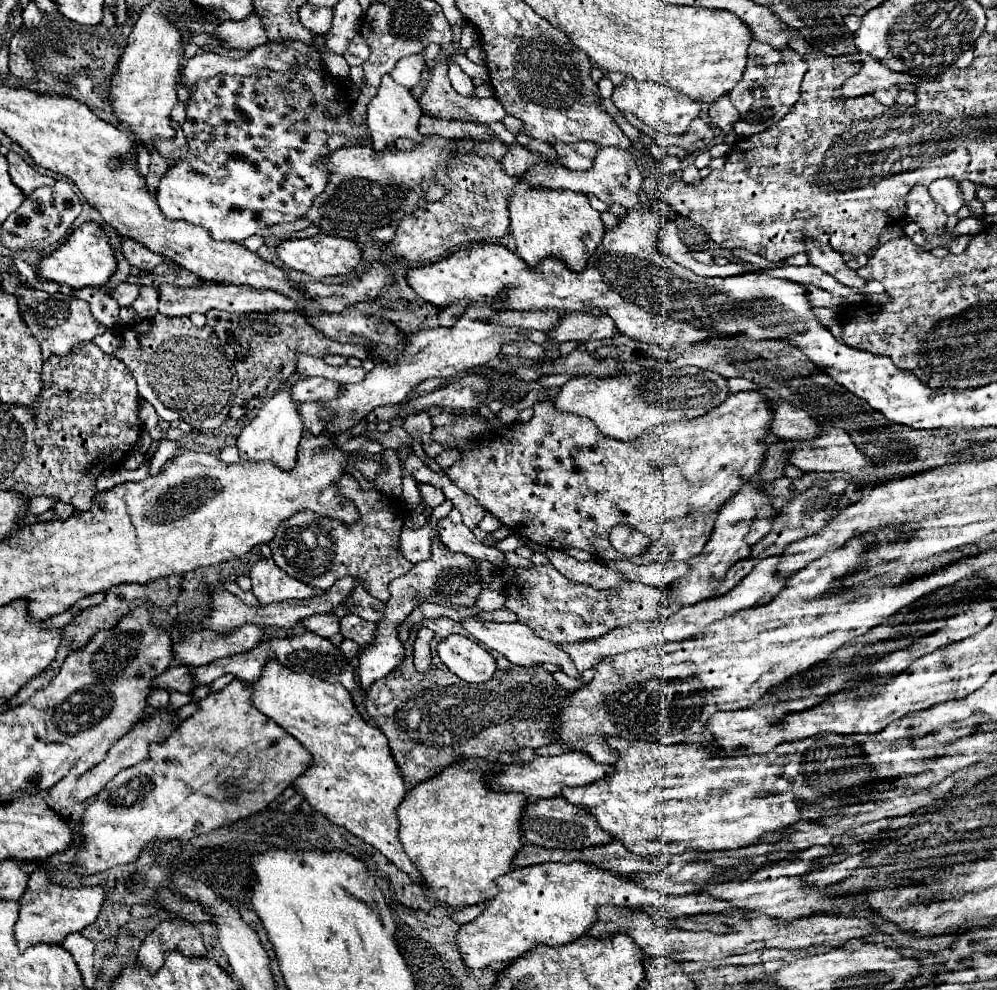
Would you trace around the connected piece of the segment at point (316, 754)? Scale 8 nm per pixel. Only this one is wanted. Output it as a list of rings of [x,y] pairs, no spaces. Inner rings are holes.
[[[271,660],[271,664],[267,664],[267,668],[263,668],[263,676],[259,676],[259,680],[249,684],[249,690],[251,690],[253,706],[259,712],[263,712],[267,718],[275,720],[293,738],[297,738],[299,744],[313,758],[309,770],[305,770],[305,774],[301,774],[293,782],[295,792],[301,794],[317,814],[323,814],[333,824],[347,828],[363,842],[375,846],[399,870],[409,874],[415,882],[421,882],[417,868],[413,866],[413,862],[409,860],[409,856],[405,854],[405,850],[397,838],[399,820],[395,816],[395,808],[401,804],[409,786],[399,776],[399,768],[393,762],[385,734],[379,728],[367,724],[359,716],[359,712],[353,706],[351,694],[341,684],[329,684],[325,680],[319,680],[317,676],[291,672],[289,668],[283,668],[283,664],[279,664],[279,660]]]

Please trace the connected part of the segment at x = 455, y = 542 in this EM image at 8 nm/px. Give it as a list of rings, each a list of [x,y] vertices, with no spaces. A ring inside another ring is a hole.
[[[447,516],[447,518],[439,520],[437,530],[441,534],[441,542],[447,544],[449,550],[471,554],[473,558],[487,560],[487,562],[491,562],[493,566],[499,566],[499,568],[505,566],[505,556],[495,546],[481,544],[465,524],[453,524],[451,518]]]

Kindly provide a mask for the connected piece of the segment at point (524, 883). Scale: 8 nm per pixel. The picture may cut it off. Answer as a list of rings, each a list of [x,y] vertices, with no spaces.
[[[537,864],[513,868],[495,880],[499,892],[483,904],[483,912],[469,924],[463,924],[455,934],[455,946],[461,960],[469,968],[487,968],[491,962],[507,962],[523,956],[537,944],[561,946],[581,938],[597,920],[597,906],[667,906],[679,908],[681,914],[723,914],[743,918],[747,910],[731,908],[729,902],[713,900],[707,894],[663,896],[657,890],[643,890],[623,874],[597,868],[593,864]]]

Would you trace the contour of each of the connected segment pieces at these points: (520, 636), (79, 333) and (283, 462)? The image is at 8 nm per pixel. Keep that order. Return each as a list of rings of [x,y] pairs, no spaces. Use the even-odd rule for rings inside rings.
[[[463,618],[461,620],[461,626],[467,630],[469,636],[473,636],[477,642],[485,644],[487,648],[503,654],[509,662],[513,664],[519,664],[519,666],[535,666],[535,664],[557,664],[563,668],[563,672],[567,676],[573,676],[573,678],[579,678],[579,672],[575,670],[571,658],[557,648],[555,642],[547,642],[547,640],[541,640],[535,632],[531,632],[531,628],[523,626],[521,622],[511,622],[511,624],[501,624],[501,622],[487,622],[487,620],[479,620],[479,618]]]
[[[21,284],[15,292],[15,298],[21,298],[25,304],[23,322],[29,326],[31,334],[39,342],[43,360],[49,360],[51,354],[67,356],[75,344],[93,340],[97,336],[97,332],[105,332],[105,326],[95,322],[91,310],[89,310],[89,304],[75,298],[75,296],[47,294],[43,290],[31,290],[25,284]],[[67,300],[69,300],[69,310],[67,310]]]
[[[281,390],[273,394],[271,400],[263,402],[257,418],[251,424],[247,424],[237,438],[235,446],[239,450],[239,456],[243,460],[273,462],[281,470],[291,470],[297,462],[297,446],[303,436],[303,422],[301,422],[297,406],[299,404],[291,398],[289,390]]]

